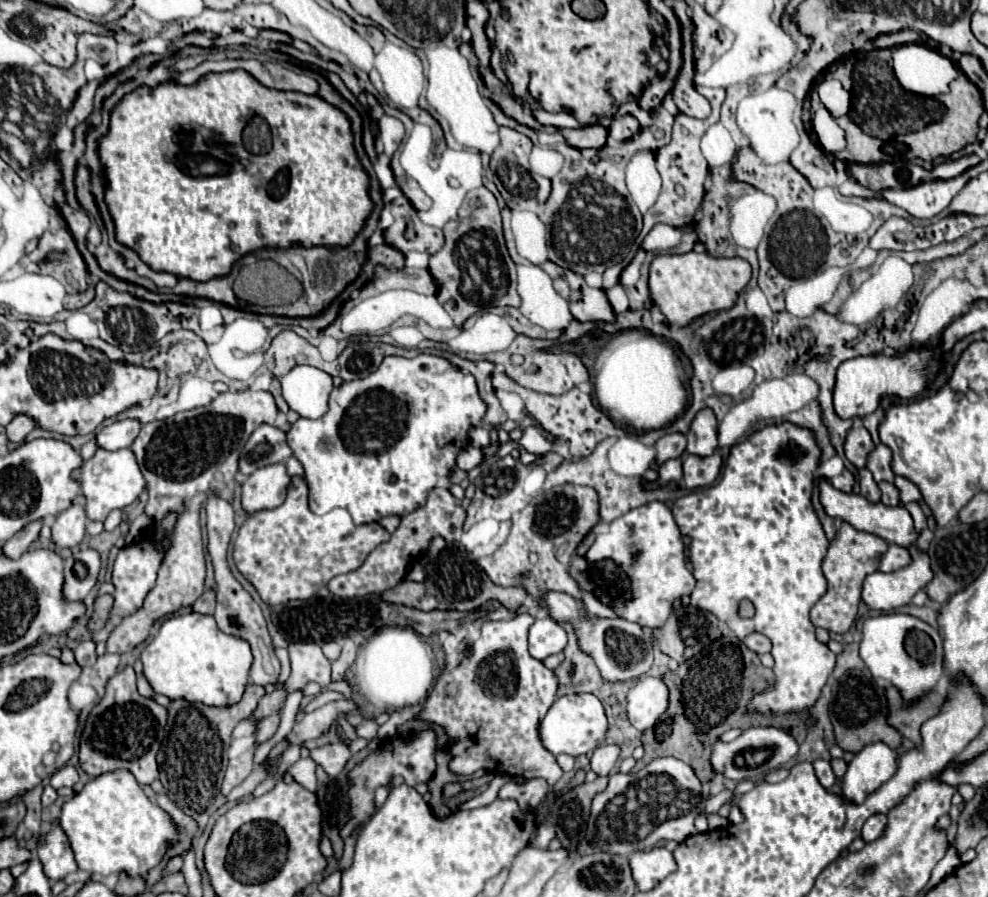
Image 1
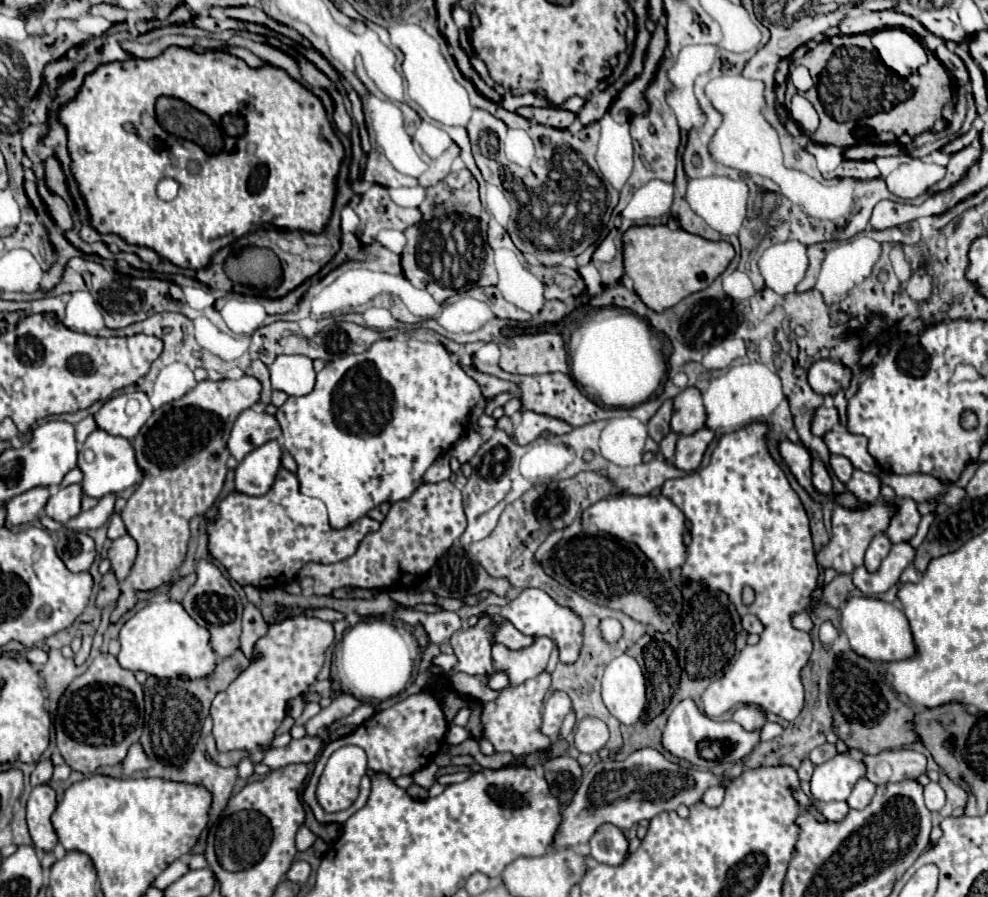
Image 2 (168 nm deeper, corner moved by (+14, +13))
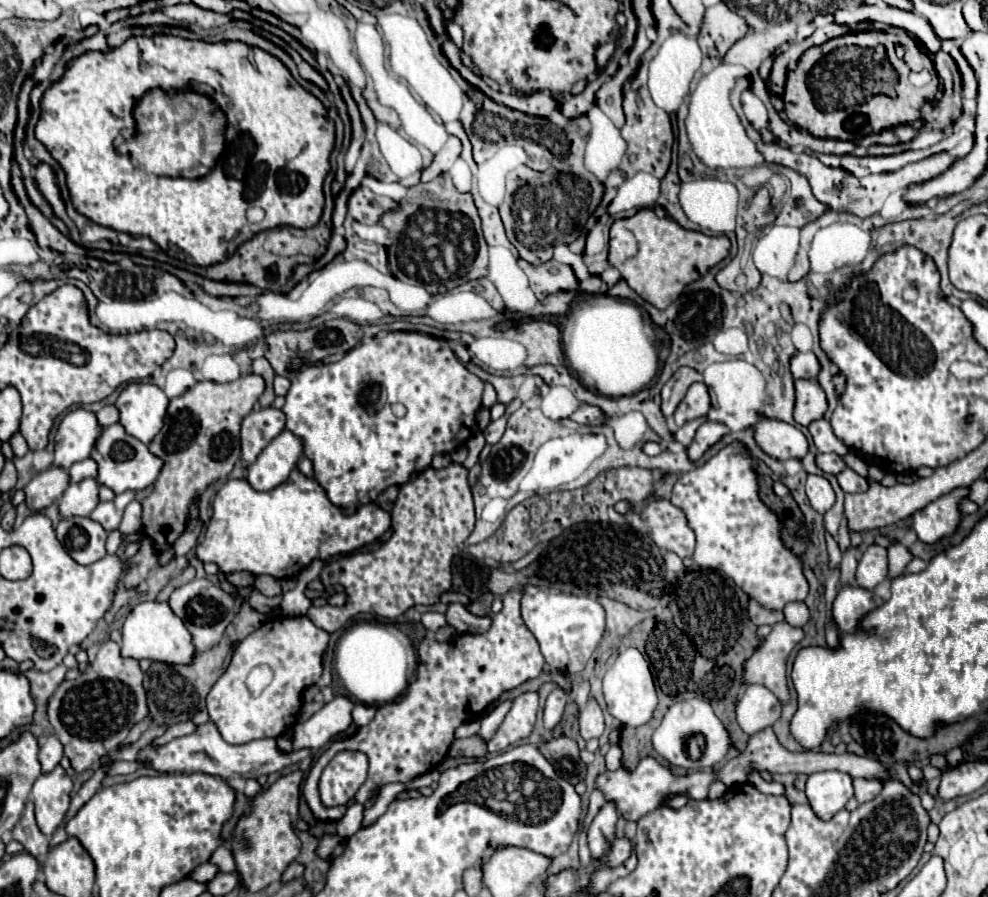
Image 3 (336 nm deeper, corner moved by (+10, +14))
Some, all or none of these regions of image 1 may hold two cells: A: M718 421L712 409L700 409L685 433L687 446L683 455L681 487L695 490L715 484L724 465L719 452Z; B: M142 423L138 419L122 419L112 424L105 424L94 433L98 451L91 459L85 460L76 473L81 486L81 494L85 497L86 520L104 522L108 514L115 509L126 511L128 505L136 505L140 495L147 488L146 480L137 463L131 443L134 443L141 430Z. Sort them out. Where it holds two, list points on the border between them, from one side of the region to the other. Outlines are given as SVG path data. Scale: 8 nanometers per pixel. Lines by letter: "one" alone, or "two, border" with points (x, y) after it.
A: two, border (718, 450), (706, 456), (686, 453)
B: two, border (99, 448), (110, 450), (122, 447), (130, 448)

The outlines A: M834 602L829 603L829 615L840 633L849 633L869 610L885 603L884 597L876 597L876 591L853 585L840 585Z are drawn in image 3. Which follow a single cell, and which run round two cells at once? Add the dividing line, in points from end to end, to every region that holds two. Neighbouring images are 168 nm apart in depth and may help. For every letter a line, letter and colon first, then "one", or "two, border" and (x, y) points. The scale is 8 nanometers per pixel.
A: one

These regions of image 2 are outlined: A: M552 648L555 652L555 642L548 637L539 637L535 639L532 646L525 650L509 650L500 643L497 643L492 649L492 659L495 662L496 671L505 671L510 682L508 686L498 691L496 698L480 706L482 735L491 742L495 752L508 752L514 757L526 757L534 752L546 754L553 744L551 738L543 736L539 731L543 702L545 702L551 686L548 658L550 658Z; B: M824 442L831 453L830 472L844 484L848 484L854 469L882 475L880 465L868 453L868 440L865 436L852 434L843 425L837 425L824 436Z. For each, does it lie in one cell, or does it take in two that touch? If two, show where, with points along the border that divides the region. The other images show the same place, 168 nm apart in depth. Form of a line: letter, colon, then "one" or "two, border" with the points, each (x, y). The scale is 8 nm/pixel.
A: two, border (547, 668), (541, 669), (526, 681), (510, 684)
B: two, border (831, 455), (843, 455), (854, 468)

